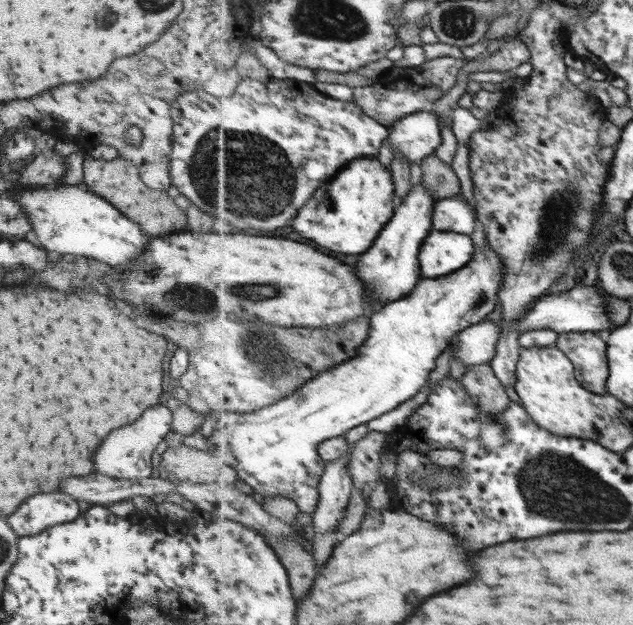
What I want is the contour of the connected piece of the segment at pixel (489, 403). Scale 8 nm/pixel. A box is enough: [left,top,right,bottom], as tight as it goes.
[462,364,512,417]

